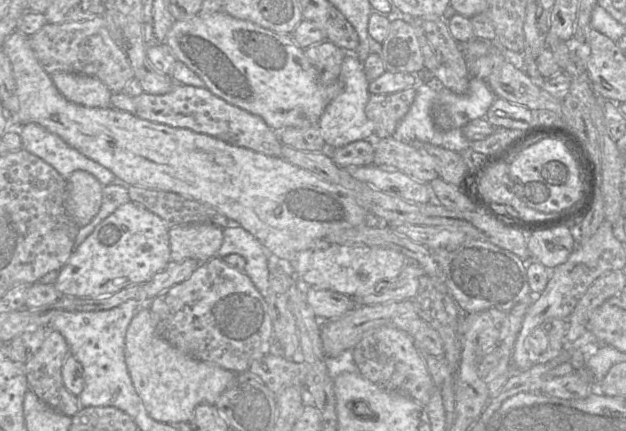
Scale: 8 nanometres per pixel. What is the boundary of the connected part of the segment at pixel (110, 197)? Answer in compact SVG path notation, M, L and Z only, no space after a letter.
M117 178L115 183L103 186L103 197L100 210L88 225L79 228L75 239L75 248L92 233L100 222L112 214L119 206L127 202L130 202L127 186L121 184Z

